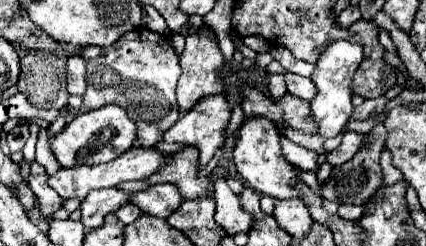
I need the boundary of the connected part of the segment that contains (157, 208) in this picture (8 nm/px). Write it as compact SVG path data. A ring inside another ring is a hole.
M169 183L151 185L149 189L131 195L131 203L135 203L143 213L161 217L161 219L167 219L177 209L181 199L183 197L177 191L177 187L169 185Z

